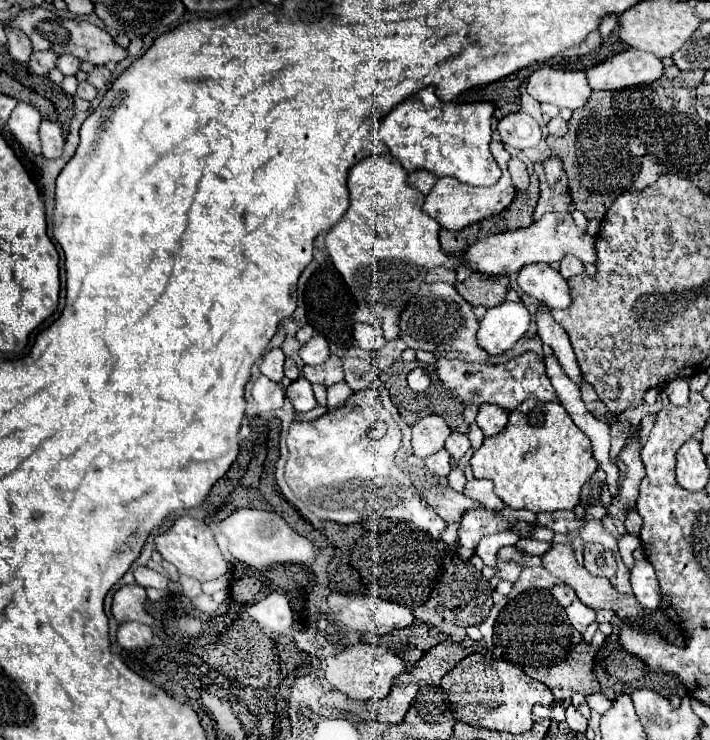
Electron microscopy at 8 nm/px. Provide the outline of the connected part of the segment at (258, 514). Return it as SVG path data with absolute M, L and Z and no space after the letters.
M242 508L242 510L230 514L226 520L222 520L218 526L220 526L220 532L228 538L228 550L232 554L232 558L236 558L238 562L244 562L256 570L268 568L272 564L302 564L302 556L304 556L304 564L314 562L316 554L314 554L312 542L308 538L300 536L298 532L294 532L276 512Z

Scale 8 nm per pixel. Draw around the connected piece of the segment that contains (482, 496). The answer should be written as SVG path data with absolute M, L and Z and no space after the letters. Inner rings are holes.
M476 478L468 480L466 488L464 488L464 494L468 498L480 502L486 508L502 510L502 506L504 506L504 502L494 494L494 484L490 480L476 480Z

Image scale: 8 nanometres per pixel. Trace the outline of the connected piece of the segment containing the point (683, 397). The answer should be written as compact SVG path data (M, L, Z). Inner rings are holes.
M674 378L664 386L664 392L674 406L684 406L688 404L688 378Z

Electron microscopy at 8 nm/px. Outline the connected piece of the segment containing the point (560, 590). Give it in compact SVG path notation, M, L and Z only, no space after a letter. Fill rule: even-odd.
M556 584L556 588L552 588L552 596L562 604L562 606L568 606L572 604L572 600L576 598L576 592L566 586L566 584Z

